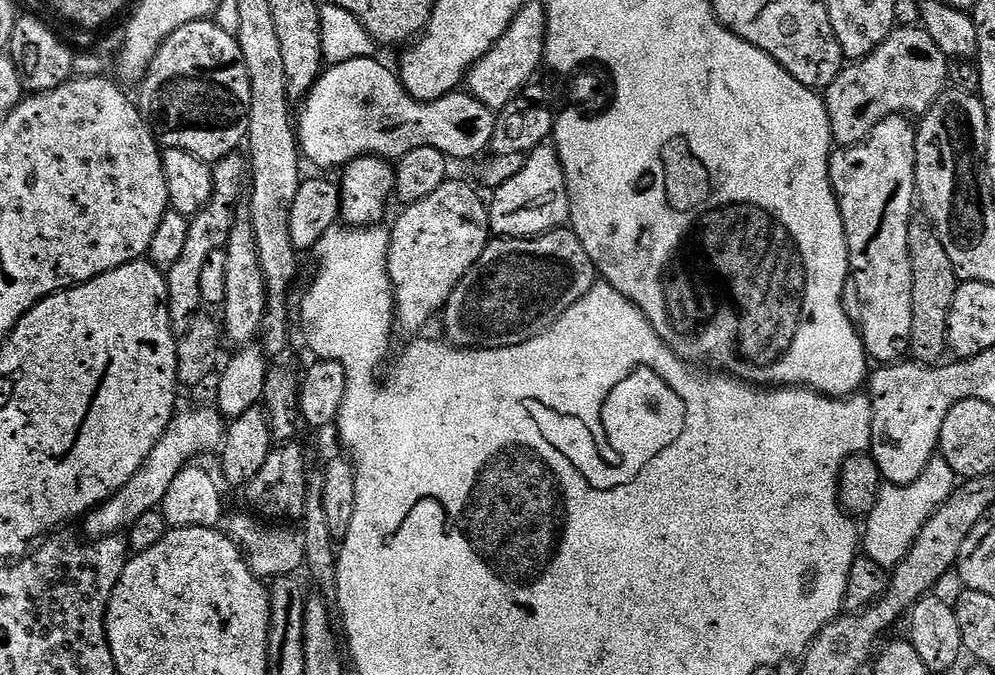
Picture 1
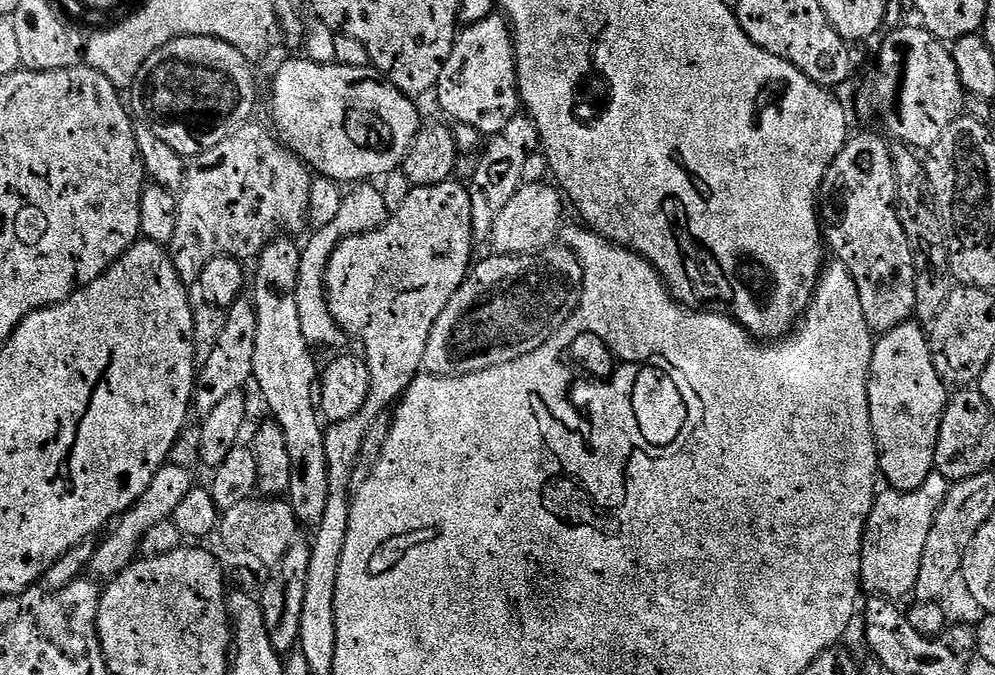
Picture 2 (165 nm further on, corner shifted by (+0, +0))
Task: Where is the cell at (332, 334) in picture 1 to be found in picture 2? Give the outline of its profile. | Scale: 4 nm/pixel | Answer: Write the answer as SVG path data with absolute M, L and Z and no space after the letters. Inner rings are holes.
M362 182L355 185L353 192L345 195L342 206L338 209L338 214L330 226L322 226L315 229L305 243L301 251L301 270L298 274L298 313L301 318L304 316L304 327L302 334L312 346L317 344L340 344L346 340L345 333L336 324L330 310L324 290L324 269L328 267L328 260L332 252L343 240L360 233L372 232L379 228L388 220L390 207L388 208L383 194L370 182Z

